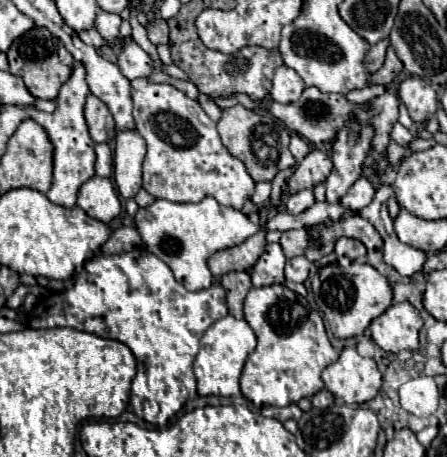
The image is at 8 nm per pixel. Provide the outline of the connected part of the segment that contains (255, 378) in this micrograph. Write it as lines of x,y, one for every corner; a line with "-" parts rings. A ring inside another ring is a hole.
284,284
252,288
244,300
244,318
258,338
240,376
244,398
254,406
286,406
310,398
324,388
320,374
328,364
338,360
338,352
326,336
318,310
314,310
306,298

